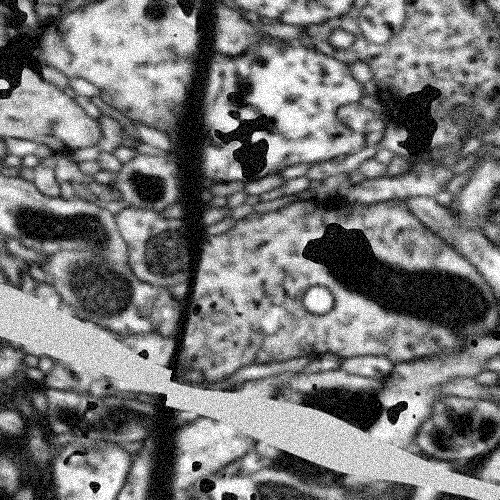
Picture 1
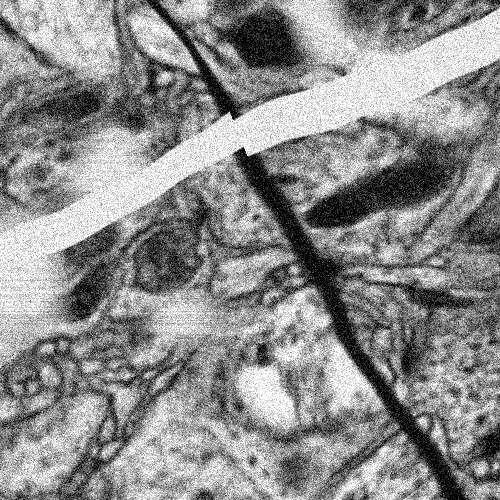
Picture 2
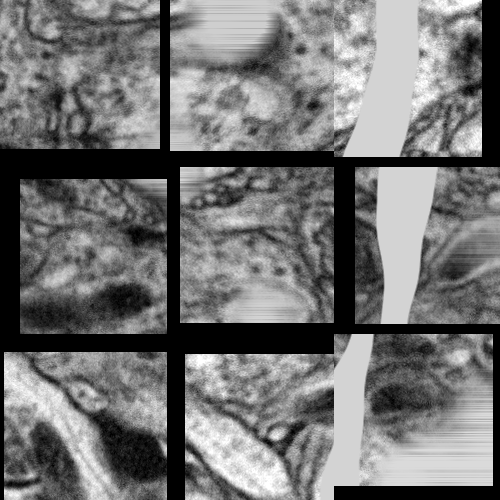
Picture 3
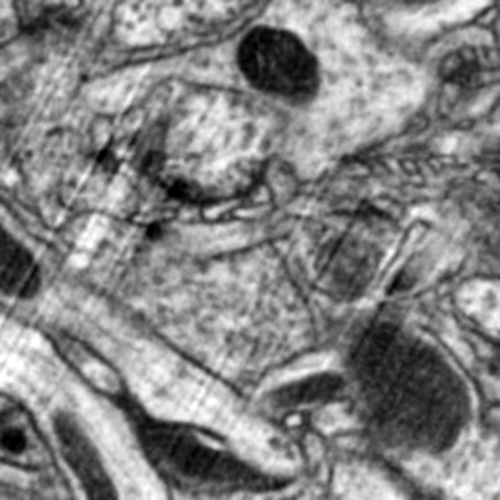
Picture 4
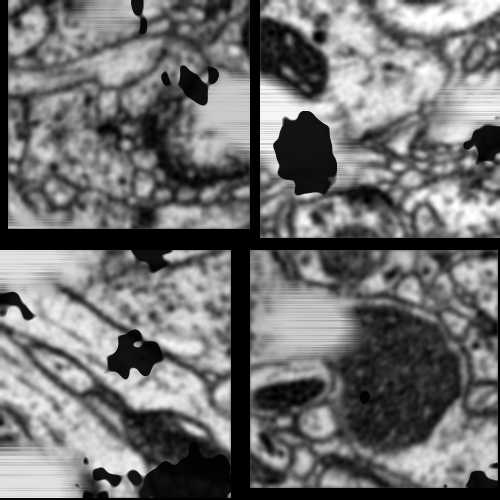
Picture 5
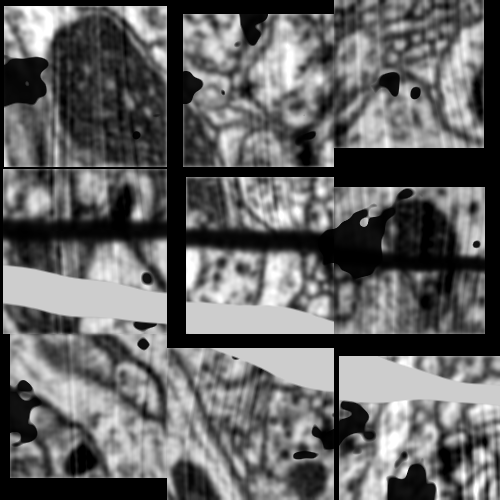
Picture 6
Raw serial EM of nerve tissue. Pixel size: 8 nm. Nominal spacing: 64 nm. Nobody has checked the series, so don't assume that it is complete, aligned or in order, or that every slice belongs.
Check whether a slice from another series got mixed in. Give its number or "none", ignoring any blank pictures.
none

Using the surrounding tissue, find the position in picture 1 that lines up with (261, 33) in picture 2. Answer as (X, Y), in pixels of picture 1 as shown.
(308, 466)

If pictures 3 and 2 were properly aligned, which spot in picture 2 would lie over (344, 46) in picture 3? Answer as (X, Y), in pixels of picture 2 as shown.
(194, 476)

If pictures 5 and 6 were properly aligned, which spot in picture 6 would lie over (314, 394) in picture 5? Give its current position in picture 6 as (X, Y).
(120, 181)

